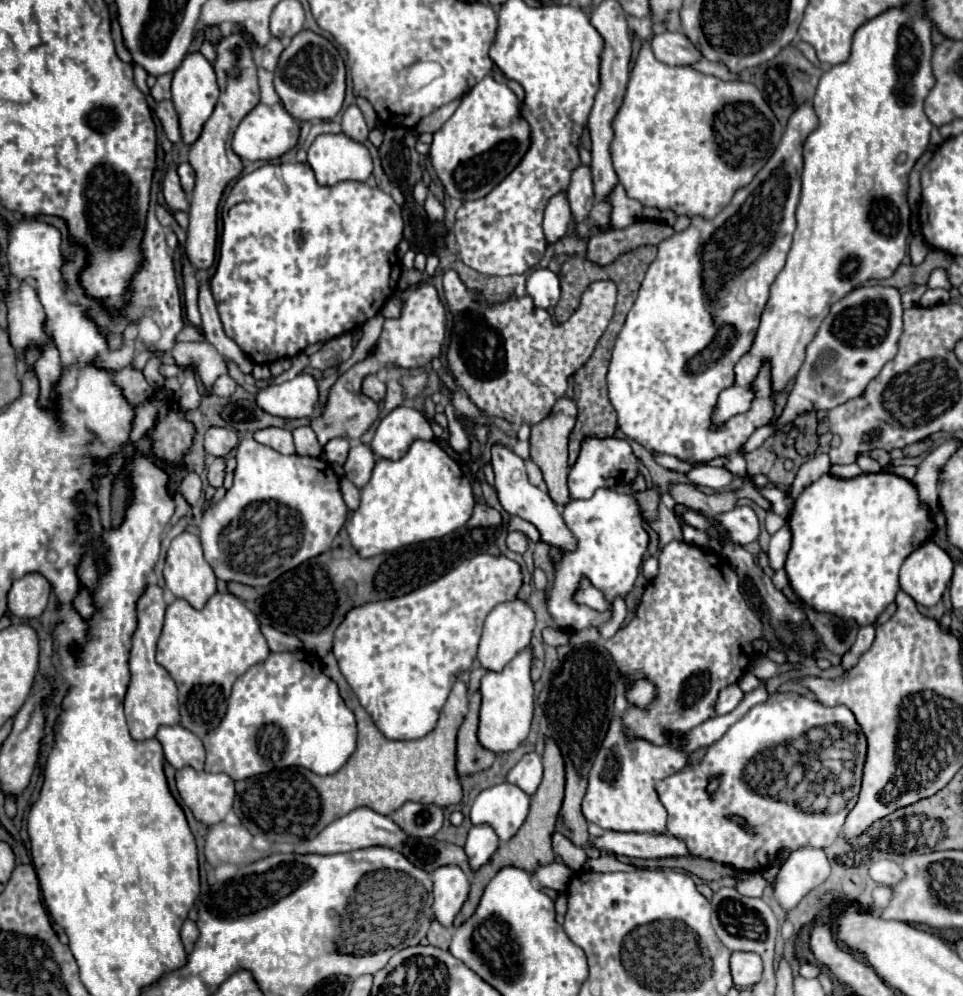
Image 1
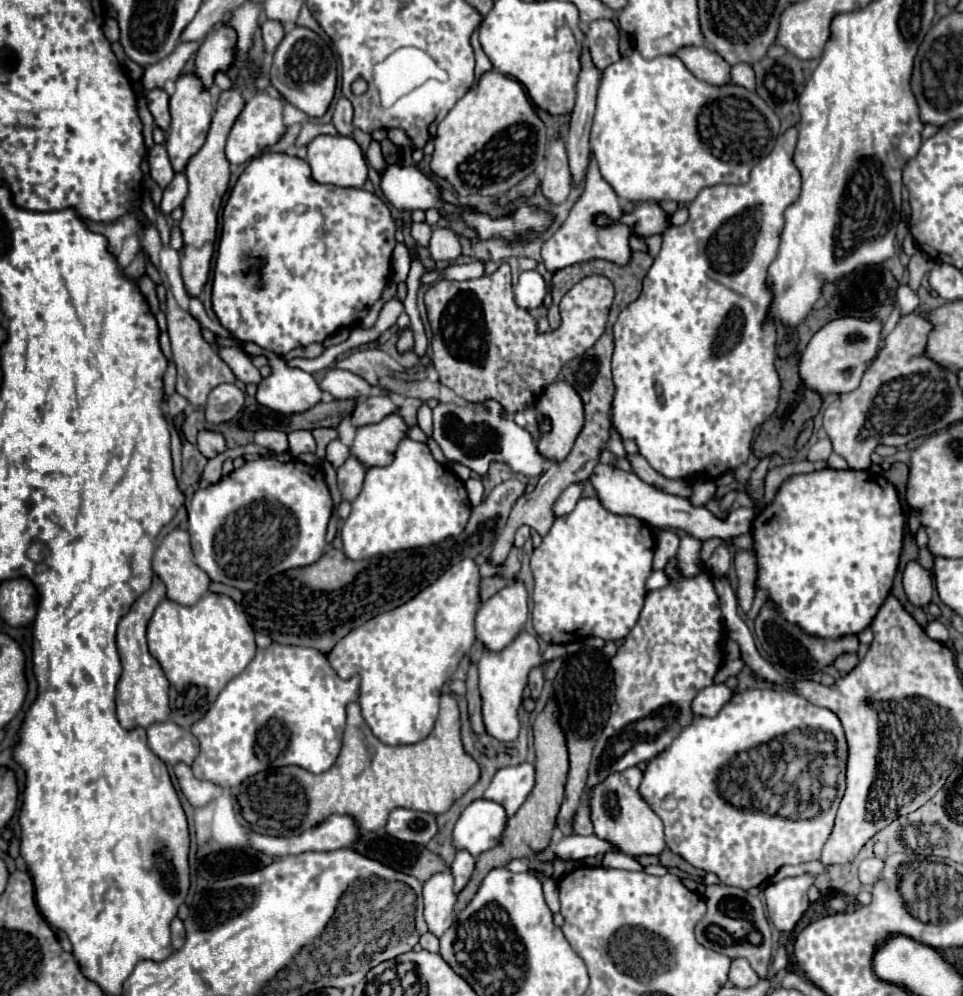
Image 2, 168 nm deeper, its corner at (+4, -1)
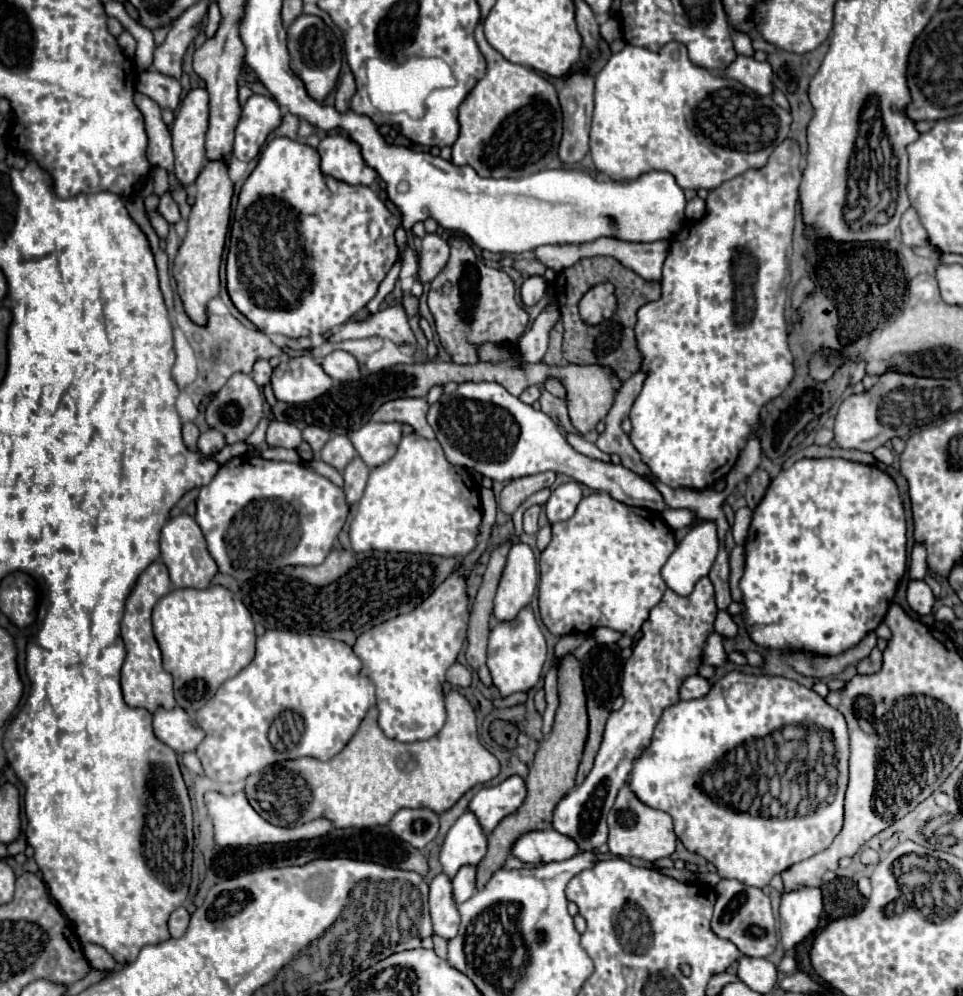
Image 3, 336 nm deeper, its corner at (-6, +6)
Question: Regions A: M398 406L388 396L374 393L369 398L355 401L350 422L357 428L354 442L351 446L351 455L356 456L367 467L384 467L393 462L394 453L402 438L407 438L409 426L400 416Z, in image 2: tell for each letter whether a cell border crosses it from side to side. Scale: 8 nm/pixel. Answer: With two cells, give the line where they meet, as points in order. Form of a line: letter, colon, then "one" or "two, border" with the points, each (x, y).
A: two, border (396, 412), (390, 412), (374, 423), (361, 425), (357, 428)

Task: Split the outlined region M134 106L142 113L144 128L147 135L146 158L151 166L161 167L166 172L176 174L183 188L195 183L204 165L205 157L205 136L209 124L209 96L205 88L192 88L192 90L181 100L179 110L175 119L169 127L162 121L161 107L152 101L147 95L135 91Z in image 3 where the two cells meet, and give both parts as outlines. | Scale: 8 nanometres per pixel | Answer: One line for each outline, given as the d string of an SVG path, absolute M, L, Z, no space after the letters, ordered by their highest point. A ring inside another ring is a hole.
M192 88L192 90L181 100L179 110L175 114L175 119L170 126L175 157L173 174L176 174L183 188L195 183L204 165L205 157L205 136L209 124L209 96L205 88Z
M135 91L134 106L142 113L147 135L146 158L151 166L173 172L175 157L171 138L171 128L162 121L161 107L147 95Z

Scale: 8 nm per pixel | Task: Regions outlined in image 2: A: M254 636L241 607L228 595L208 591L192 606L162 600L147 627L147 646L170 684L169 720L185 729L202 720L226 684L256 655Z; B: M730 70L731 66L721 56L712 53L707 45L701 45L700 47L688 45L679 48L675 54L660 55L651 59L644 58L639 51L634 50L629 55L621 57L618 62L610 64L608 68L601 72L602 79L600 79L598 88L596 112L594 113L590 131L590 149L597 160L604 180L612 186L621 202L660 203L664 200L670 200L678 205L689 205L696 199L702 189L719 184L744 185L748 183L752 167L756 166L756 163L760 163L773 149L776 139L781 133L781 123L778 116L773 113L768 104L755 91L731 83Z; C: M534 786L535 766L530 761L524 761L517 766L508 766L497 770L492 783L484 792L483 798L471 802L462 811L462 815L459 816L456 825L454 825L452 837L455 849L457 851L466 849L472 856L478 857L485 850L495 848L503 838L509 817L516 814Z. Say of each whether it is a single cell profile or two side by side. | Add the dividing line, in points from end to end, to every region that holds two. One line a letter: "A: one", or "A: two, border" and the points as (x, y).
A: one
B: two, border (674, 55), (697, 77), (716, 85), (730, 83)
C: two, border (483, 798), (497, 801), (506, 811), (508, 817)

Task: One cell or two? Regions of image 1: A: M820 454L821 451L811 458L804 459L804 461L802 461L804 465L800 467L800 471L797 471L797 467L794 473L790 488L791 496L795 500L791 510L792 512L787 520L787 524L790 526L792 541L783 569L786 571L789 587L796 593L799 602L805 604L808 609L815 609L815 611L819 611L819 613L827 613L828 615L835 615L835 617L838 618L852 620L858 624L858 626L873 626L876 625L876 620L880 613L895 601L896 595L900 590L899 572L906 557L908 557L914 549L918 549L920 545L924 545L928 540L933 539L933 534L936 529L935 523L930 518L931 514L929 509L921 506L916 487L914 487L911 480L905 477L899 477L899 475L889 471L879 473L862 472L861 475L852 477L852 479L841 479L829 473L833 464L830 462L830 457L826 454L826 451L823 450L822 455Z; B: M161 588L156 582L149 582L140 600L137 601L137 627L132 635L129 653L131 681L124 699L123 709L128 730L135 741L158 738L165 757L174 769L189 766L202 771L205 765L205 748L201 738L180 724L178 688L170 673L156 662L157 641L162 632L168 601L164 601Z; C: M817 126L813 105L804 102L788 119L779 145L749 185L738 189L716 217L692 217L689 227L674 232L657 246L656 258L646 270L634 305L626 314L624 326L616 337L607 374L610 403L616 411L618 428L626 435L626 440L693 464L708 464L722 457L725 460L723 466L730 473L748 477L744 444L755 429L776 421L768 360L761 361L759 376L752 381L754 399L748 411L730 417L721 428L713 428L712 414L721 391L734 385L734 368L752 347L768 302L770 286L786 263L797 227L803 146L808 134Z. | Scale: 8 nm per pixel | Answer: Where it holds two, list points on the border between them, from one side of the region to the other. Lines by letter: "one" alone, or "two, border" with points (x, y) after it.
A: two, border (828, 472), (824, 472), (811, 482), (795, 499)
B: two, border (178, 724), (162, 725), (157, 730), (155, 736)
C: one

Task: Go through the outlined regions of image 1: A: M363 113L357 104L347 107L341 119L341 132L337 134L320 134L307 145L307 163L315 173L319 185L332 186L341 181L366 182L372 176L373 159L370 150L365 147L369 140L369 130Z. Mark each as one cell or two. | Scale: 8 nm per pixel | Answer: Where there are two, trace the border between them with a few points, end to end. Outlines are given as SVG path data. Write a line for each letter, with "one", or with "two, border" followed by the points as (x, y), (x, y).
A: two, border (340, 132), (352, 139), (364, 144)

